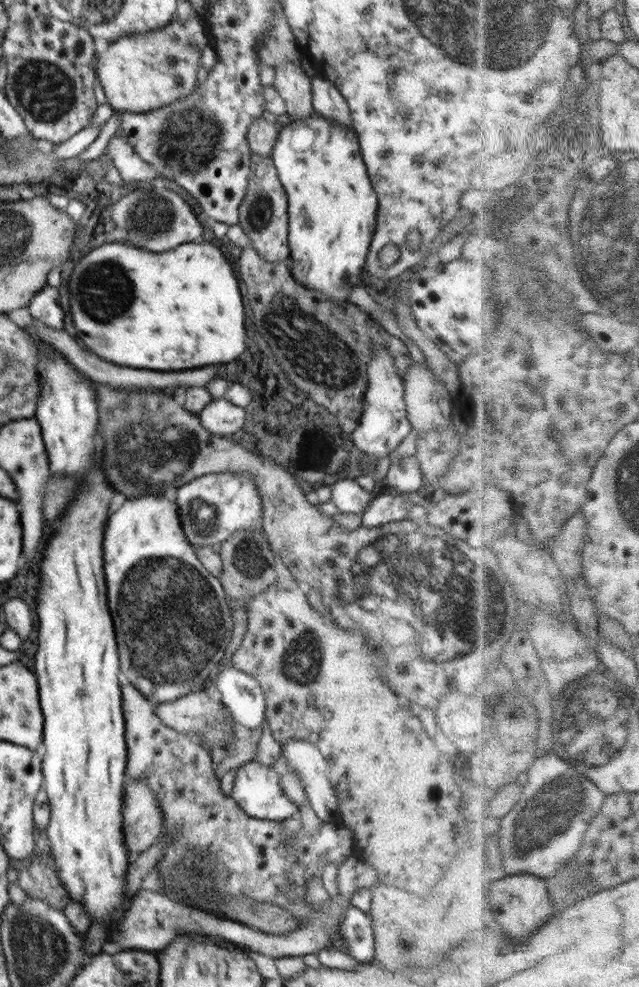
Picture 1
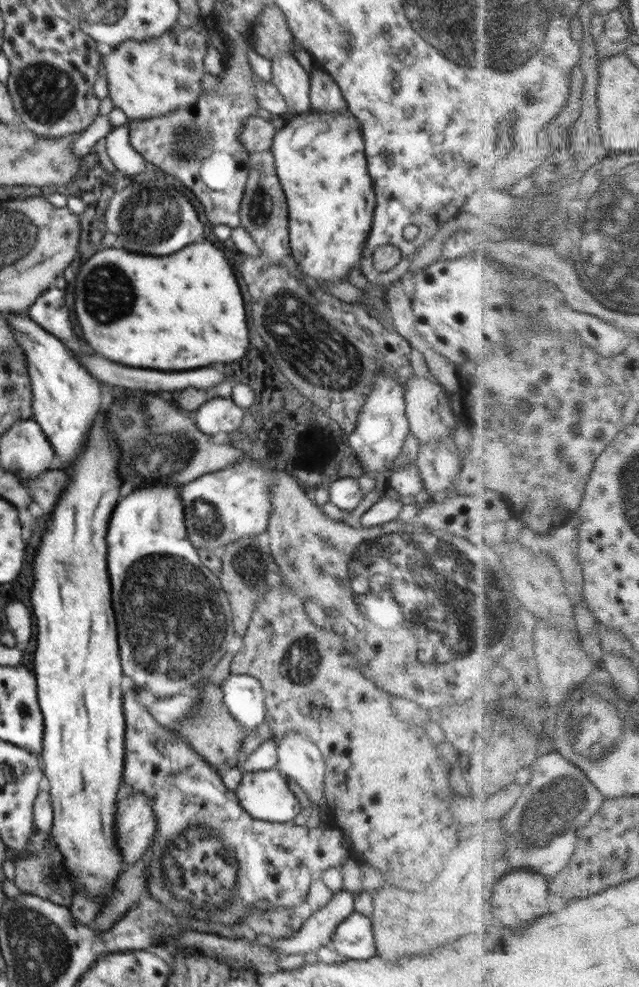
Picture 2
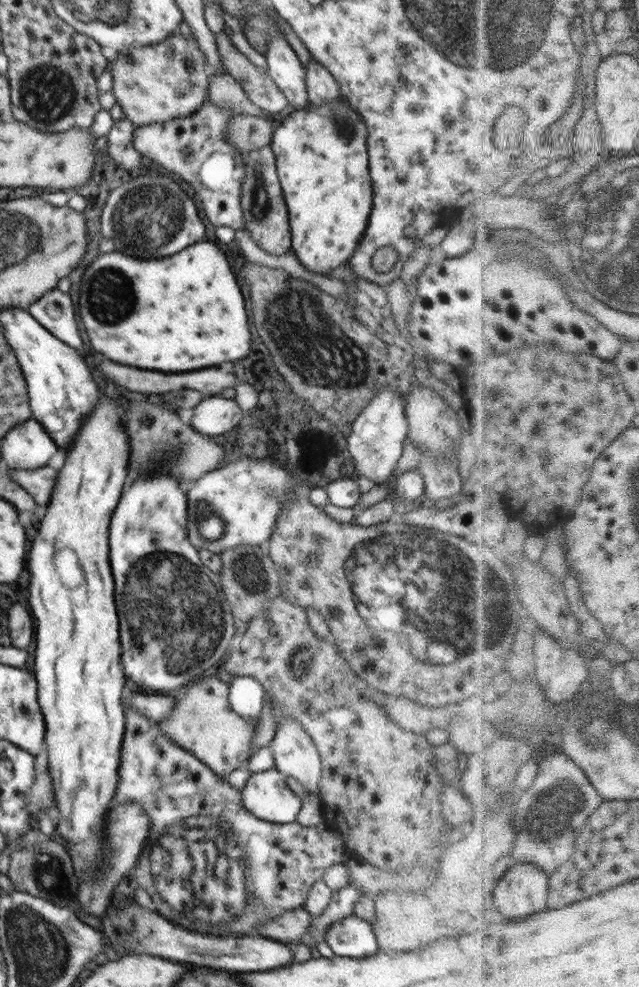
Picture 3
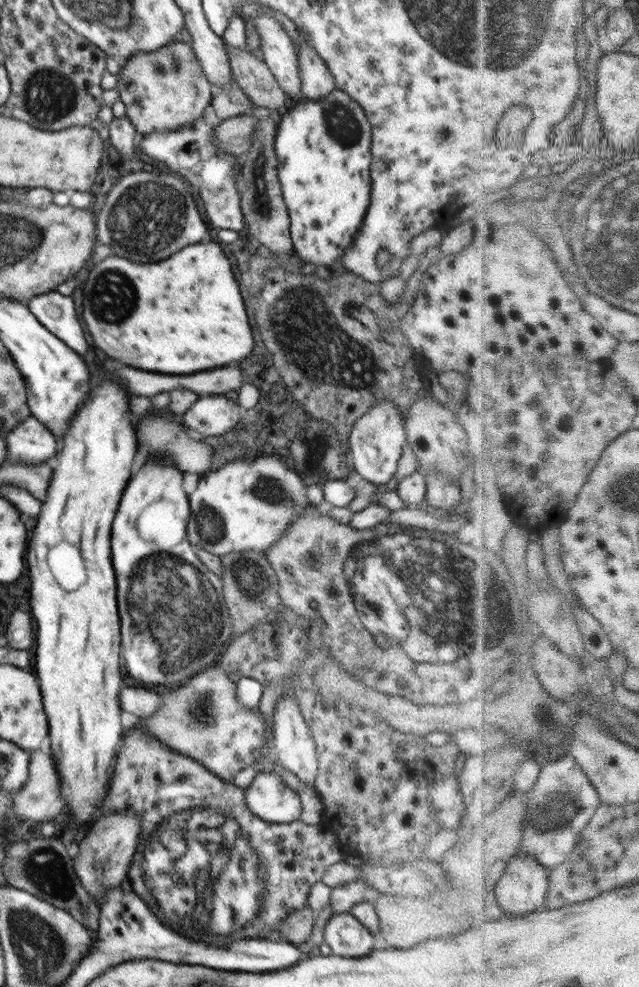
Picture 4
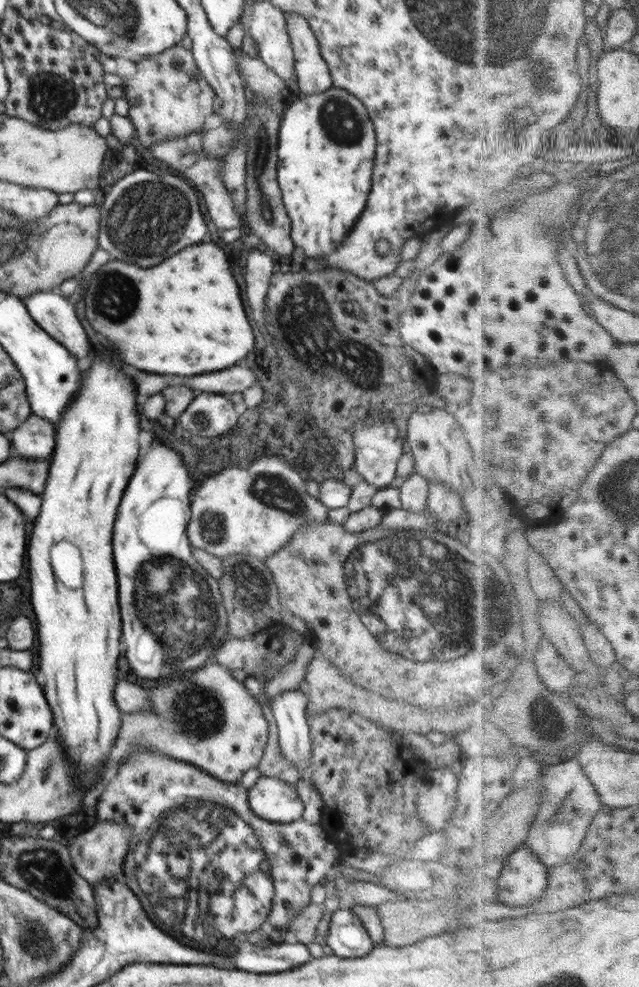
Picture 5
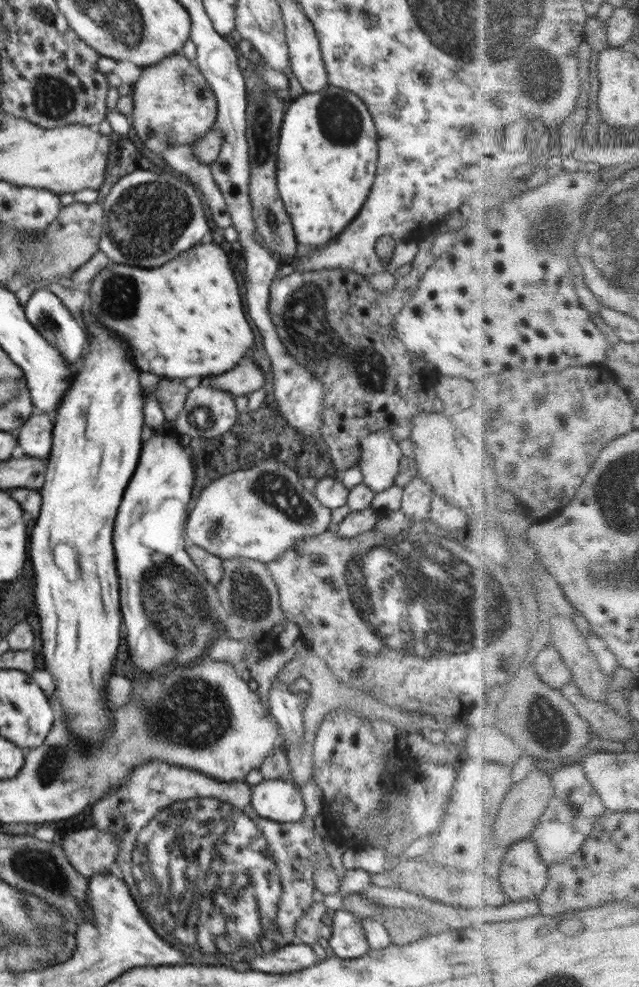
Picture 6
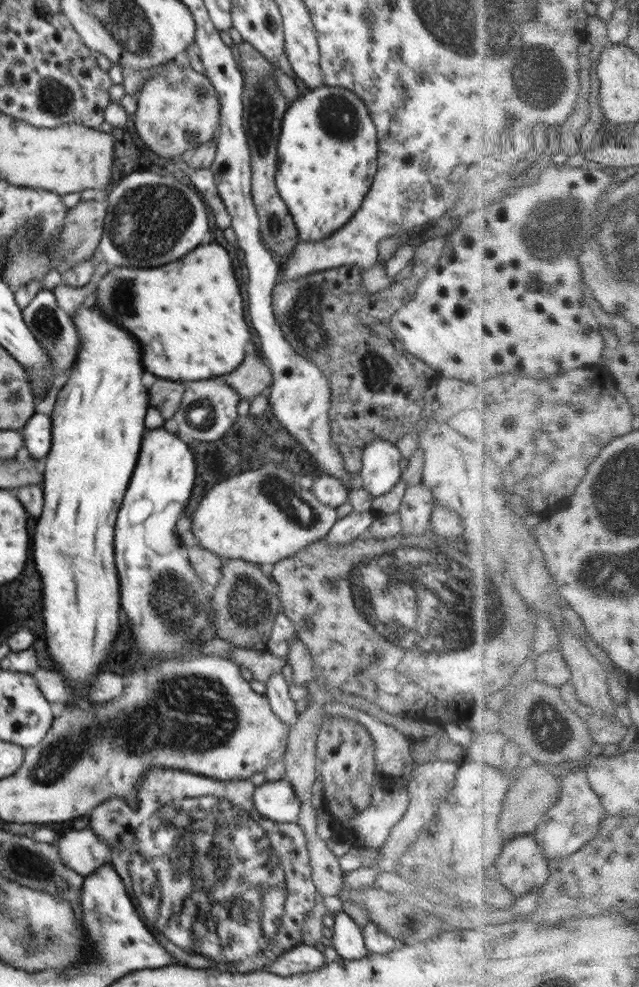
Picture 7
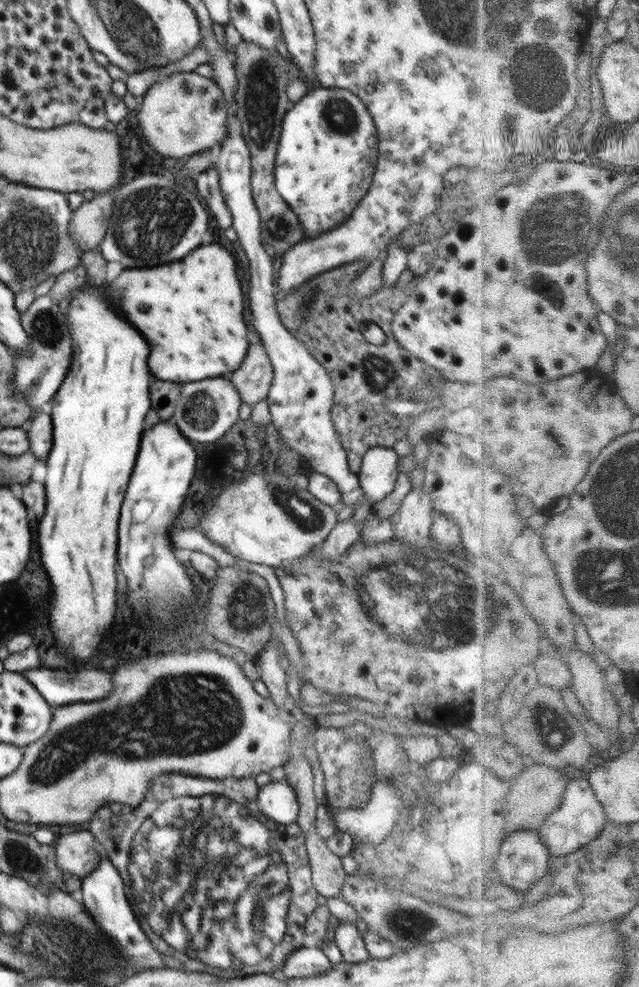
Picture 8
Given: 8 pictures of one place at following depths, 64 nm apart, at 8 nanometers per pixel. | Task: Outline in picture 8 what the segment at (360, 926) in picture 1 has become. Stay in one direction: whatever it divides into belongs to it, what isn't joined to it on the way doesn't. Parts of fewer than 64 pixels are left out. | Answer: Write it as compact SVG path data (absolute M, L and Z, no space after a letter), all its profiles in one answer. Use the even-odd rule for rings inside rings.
M340 920L335 937L335 943L342 953L343 962L360 963L370 958L366 951L367 944L363 936L358 933L356 923Z

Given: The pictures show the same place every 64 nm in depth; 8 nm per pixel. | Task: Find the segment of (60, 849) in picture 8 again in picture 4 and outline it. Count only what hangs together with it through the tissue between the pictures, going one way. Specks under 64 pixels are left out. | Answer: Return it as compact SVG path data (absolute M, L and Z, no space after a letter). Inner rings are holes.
M103 814L84 836L75 840L78 855L73 858L73 867L84 888L90 893L95 903L100 906L108 889L126 884L130 866L137 864L136 846L140 838L139 814Z

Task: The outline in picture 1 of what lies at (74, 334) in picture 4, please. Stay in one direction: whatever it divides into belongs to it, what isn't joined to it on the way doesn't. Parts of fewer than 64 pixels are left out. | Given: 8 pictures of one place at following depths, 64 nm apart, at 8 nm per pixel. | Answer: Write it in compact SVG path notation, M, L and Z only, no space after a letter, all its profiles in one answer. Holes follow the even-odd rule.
M47 284L35 294L35 297L32 298L27 307L36 320L43 322L50 328L65 330L64 310L58 303L59 296L58 287L52 287Z

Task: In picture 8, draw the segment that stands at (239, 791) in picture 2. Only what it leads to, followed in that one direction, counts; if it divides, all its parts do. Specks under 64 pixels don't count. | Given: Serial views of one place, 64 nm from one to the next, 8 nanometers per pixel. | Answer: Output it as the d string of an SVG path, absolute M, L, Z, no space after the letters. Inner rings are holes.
M286 780L271 781L266 786L259 787L257 801L260 810L277 823L288 825L297 821L297 794Z

